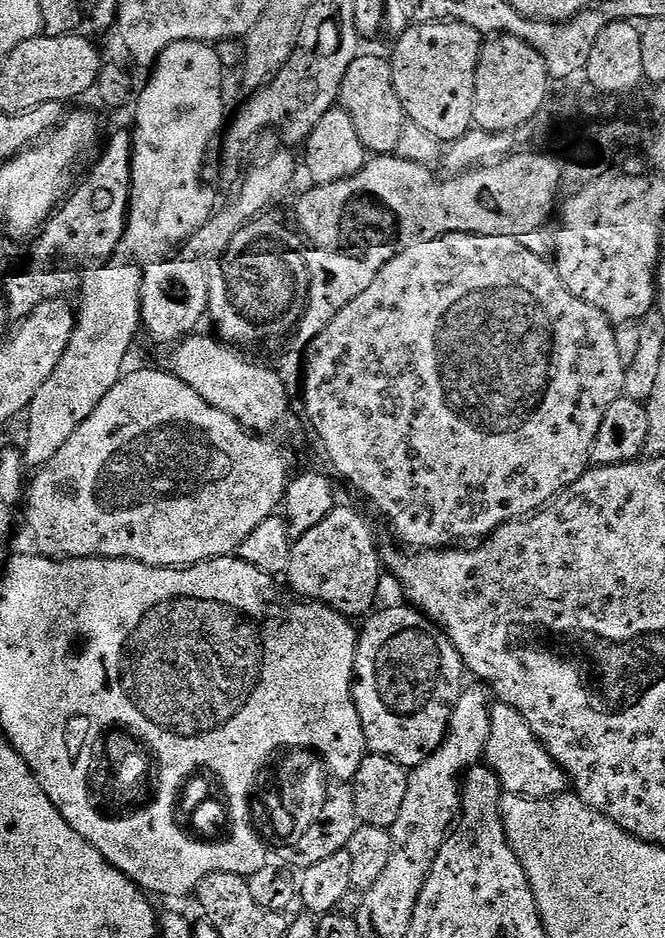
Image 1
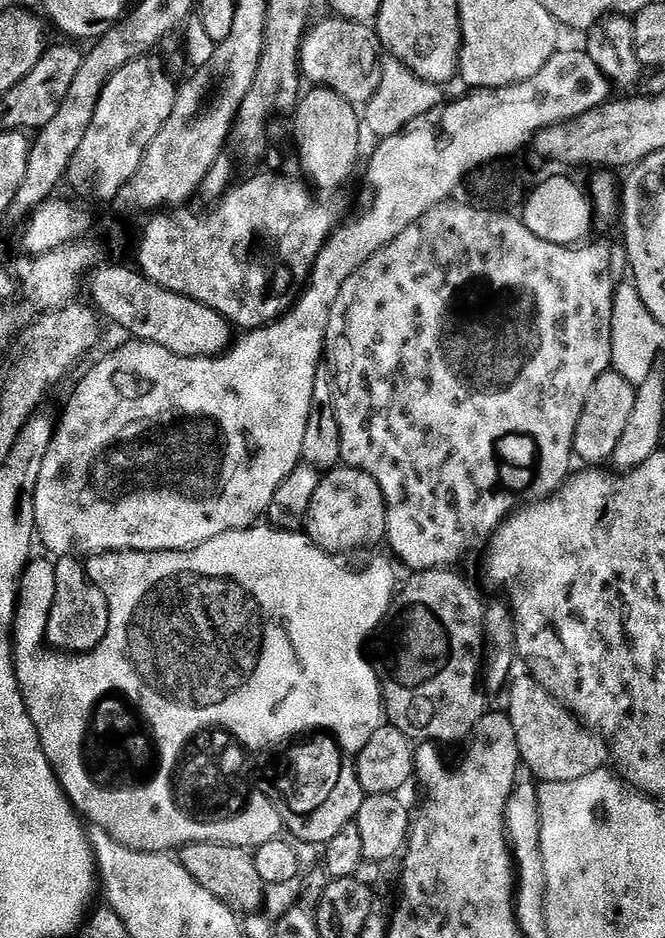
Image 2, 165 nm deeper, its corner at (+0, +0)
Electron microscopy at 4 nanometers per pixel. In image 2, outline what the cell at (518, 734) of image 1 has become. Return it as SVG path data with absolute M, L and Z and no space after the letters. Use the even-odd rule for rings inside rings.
M531 674L523 675L511 681L506 706L517 735L523 767L544 784L574 782L574 778L586 778L586 774L605 767L610 753L604 737L581 724Z

